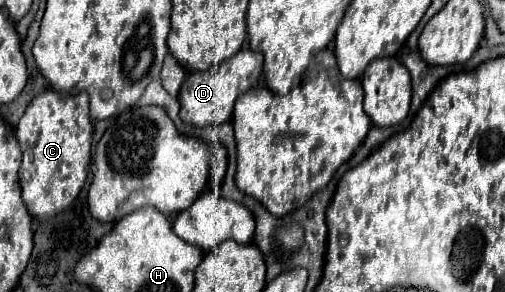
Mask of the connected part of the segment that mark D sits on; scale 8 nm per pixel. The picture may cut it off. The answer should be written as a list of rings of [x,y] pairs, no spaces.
[[[242,49],[238,51],[234,57],[220,61],[216,67],[208,69],[208,71],[196,71],[190,73],[186,77],[186,81],[180,87],[180,117],[184,123],[190,125],[198,125],[198,127],[208,127],[208,125],[220,125],[224,121],[228,121],[232,117],[232,109],[234,109],[234,101],[248,91],[250,87],[254,87],[260,79],[262,73],[262,59],[264,55],[260,55],[260,51],[252,51],[252,49]]]

